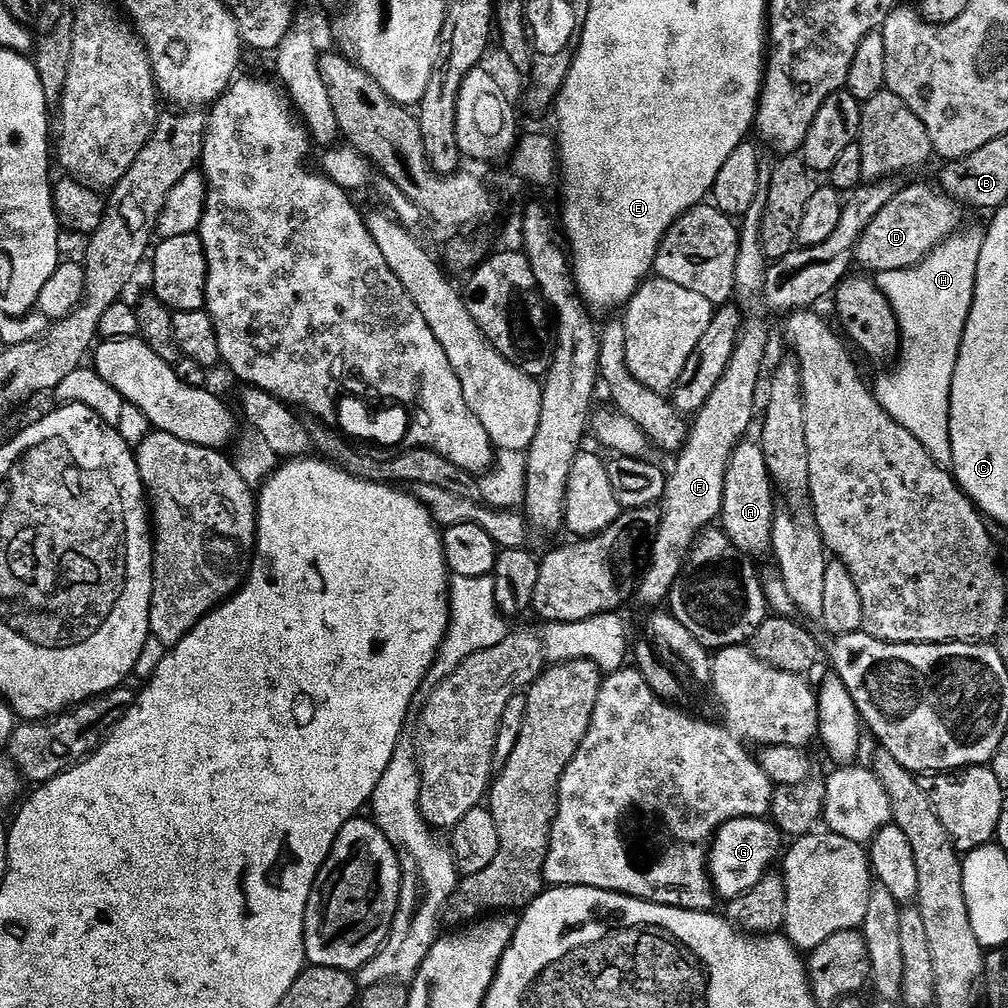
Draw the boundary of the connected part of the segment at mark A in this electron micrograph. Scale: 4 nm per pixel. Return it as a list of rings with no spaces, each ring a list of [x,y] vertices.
[[[741,442],[730,458],[718,524],[728,535],[730,542],[734,542],[734,546],[739,552],[745,554],[771,553],[773,551],[772,531],[778,515],[778,509],[776,509],[778,492],[774,487],[770,470],[766,466],[766,454],[760,449],[759,443],[748,443]]]

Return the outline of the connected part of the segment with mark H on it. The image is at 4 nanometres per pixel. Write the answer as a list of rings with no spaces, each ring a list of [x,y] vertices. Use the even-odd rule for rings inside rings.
[[[968,228],[944,240],[918,266],[906,270],[890,270],[881,272],[875,277],[876,285],[886,294],[894,314],[898,318],[900,327],[900,354],[895,361],[893,372],[884,372],[874,380],[876,401],[938,462],[938,466],[946,469],[952,467],[952,447],[950,446],[950,398],[952,397],[952,383],[954,382],[954,366],[958,362],[958,354],[962,346],[962,338],[966,330],[968,315],[974,302],[976,289],[976,275],[978,274],[978,254],[982,254],[985,229]]]

